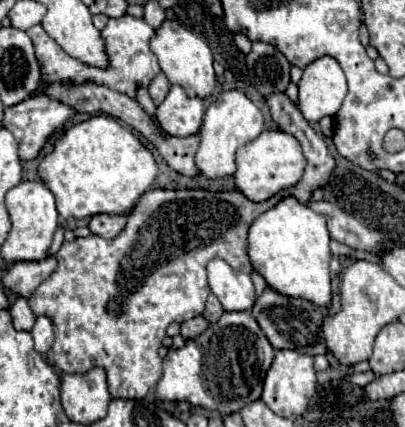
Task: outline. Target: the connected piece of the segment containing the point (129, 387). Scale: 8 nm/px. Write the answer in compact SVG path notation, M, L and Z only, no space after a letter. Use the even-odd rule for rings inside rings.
M285 91L271 93L267 97L267 105L271 109L271 115L275 123L297 137L297 141L303 147L303 155L307 159L305 175L299 181L299 185L291 189L283 189L275 197L253 203L249 201L241 191L225 191L225 193L213 193L203 189L185 189L185 191L165 191L165 189L151 189L143 193L135 205L135 209L127 215L125 229L113 237L103 239L99 235L89 237L77 237L75 241L65 241L61 249L57 251L57 269L47 277L37 291L29 297L29 307L35 313L35 317L49 317L53 321L55 329L55 343L45 355L47 361L57 367L63 373L85 373L93 367L103 367L109 373L109 393L111 397L119 399L143 399L149 389L153 389L161 377L161 357L159 347L165 337L165 331L169 323L187 321L195 315L203 313L209 287L207 287L207 263L215 257L231 263L235 269L241 269L243 273L251 273L251 259L247 255L247 229L249 225L265 211L269 211L273 205L277 205L279 199L293 195L301 203L307 203L311 193L325 185L329 181L329 175L335 167L335 159L329 155L327 145L323 137L303 119L297 105L287 97ZM157 211L157 223L151 223L153 215ZM141 235L155 235L145 239L145 243L153 245L155 249L141 245Z

